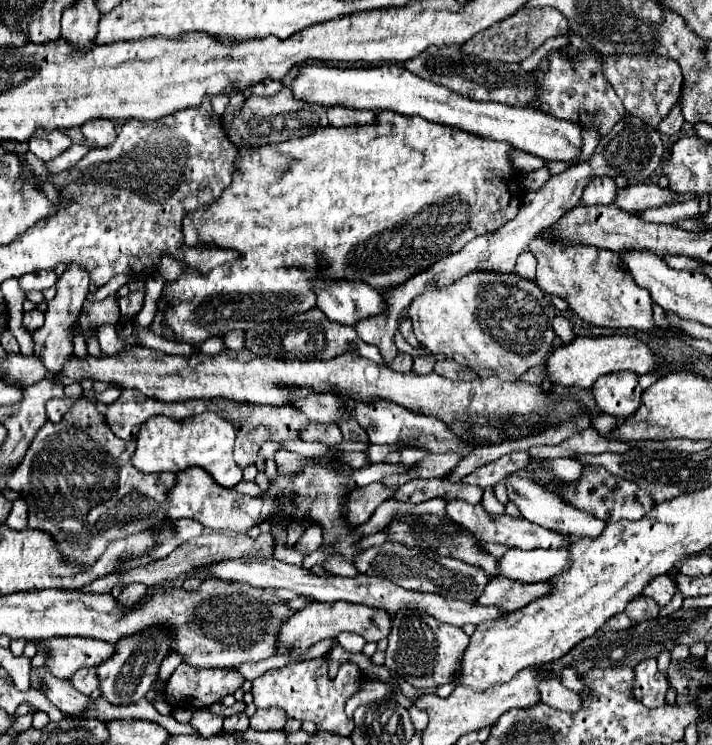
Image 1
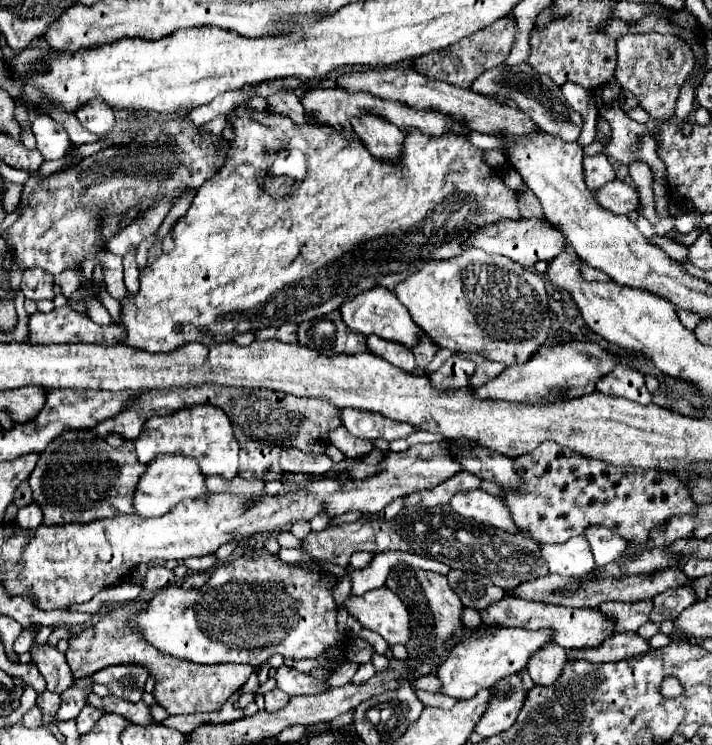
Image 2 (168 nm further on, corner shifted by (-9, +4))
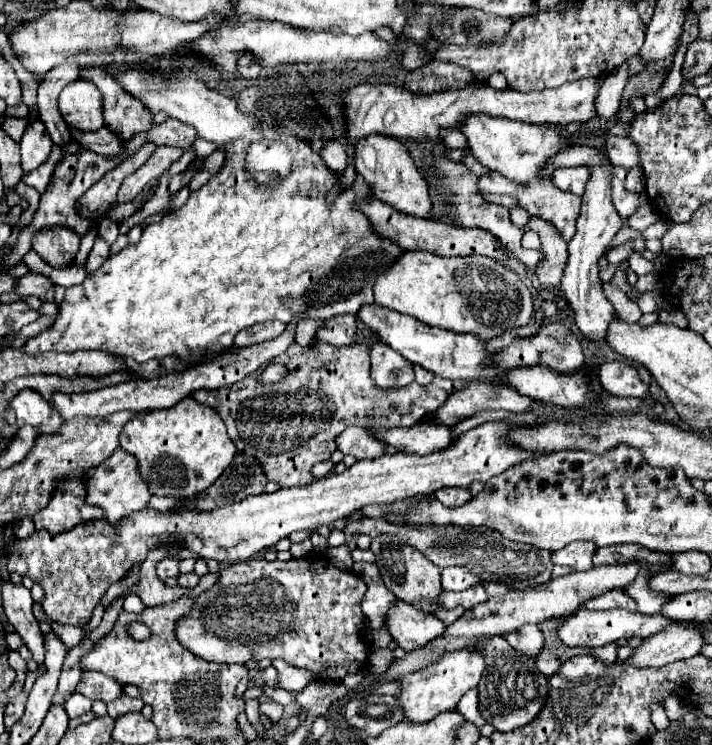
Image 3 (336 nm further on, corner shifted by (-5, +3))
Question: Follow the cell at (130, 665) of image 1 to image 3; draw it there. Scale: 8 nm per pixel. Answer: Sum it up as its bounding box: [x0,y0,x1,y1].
[76,670,124,702]

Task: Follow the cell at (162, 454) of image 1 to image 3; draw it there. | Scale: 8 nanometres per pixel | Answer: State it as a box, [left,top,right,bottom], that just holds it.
[120,398,236,496]

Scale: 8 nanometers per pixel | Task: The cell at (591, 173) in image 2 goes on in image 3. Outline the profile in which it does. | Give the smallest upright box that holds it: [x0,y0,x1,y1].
[552,166,590,194]

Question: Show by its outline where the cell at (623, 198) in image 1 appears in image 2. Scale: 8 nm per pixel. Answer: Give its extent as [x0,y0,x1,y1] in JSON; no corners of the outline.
[592,179,638,215]

